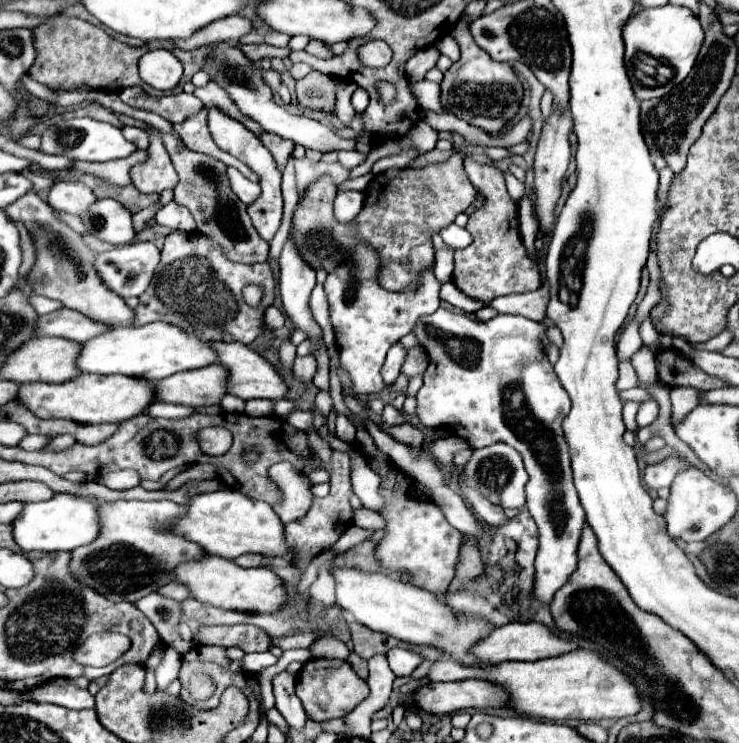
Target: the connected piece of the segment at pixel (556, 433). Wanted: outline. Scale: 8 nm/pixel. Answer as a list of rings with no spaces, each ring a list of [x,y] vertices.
[[[439,308],[435,314],[421,318],[413,330],[421,340],[421,346],[429,354],[429,368],[425,382],[417,394],[417,418],[427,428],[447,428],[455,436],[461,436],[471,448],[491,446],[505,442],[523,454],[523,462],[529,474],[527,484],[527,508],[539,526],[539,554],[535,560],[535,594],[549,604],[555,590],[567,582],[577,566],[577,544],[585,524],[585,510],[579,502],[573,486],[569,448],[561,430],[563,414],[569,410],[569,398],[563,390],[553,366],[547,360],[545,346],[549,338],[539,322],[531,322],[519,316],[495,316],[489,322],[473,320],[463,312]]]

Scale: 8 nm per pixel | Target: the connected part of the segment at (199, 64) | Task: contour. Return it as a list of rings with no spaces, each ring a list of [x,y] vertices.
[[[55,14],[51,16],[43,26],[35,28],[35,46],[39,50],[39,56],[35,60],[35,64],[29,68],[29,76],[49,88],[73,88],[77,84],[89,84],[91,88],[97,90],[107,90],[107,92],[119,92],[127,86],[145,86],[143,80],[139,78],[137,72],[137,62],[139,58],[153,50],[153,48],[165,48],[169,52],[173,52],[179,62],[183,64],[185,72],[181,78],[181,86],[179,92],[183,88],[185,82],[191,80],[193,72],[203,70],[205,62],[207,62],[207,54],[213,52],[213,48],[199,48],[195,52],[185,52],[181,48],[177,48],[173,42],[149,42],[147,46],[141,48],[131,48],[127,44],[121,44],[117,40],[113,40],[109,34],[105,34],[101,28],[83,22],[79,18],[71,18],[71,16],[63,16],[63,14]]]

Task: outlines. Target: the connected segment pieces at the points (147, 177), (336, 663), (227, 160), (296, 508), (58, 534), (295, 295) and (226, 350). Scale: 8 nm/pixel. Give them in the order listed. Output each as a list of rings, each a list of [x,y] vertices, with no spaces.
[[[151,134],[147,162],[131,168],[133,186],[143,194],[159,194],[163,190],[173,190],[179,182],[177,172],[169,160],[169,154],[167,150],[163,150],[161,144],[163,142],[159,142],[159,138]]]
[[[309,660],[305,662],[303,670],[297,678],[297,696],[305,706],[305,712],[311,720],[331,720],[331,718],[343,718],[349,714],[363,698],[367,698],[369,686],[365,680],[361,680],[349,662],[343,660]]]
[[[203,106],[203,110],[199,110],[197,114],[189,116],[185,122],[181,124],[173,124],[173,130],[179,134],[179,138],[183,138],[183,142],[193,150],[197,152],[205,152],[205,154],[211,154],[213,158],[219,158],[223,164],[227,166],[233,166],[237,168],[245,178],[249,178],[251,182],[259,182],[259,176],[249,168],[245,166],[241,160],[235,160],[231,154],[227,154],[225,150],[221,150],[211,134],[209,134],[209,128],[207,128],[207,108]]]
[[[279,462],[279,464],[271,466],[269,476],[283,492],[283,502],[273,506],[273,510],[279,514],[279,518],[287,524],[301,514],[305,516],[307,510],[311,508],[311,500],[313,500],[309,478],[297,474],[295,468],[287,462]]]
[[[55,494],[47,502],[27,502],[23,512],[13,522],[13,536],[21,550],[31,552],[59,552],[75,550],[91,544],[99,536],[99,502],[91,502],[73,494]]]
[[[291,234],[281,250],[279,264],[281,264],[279,292],[285,314],[293,320],[295,328],[305,330],[309,338],[317,342],[321,338],[321,328],[315,322],[309,308],[309,296],[315,286],[315,270],[307,266],[307,262],[303,262],[303,256],[299,254]]]
[[[215,342],[213,348],[217,350],[217,362],[223,362],[231,370],[231,390],[229,394],[235,394],[243,400],[251,398],[267,398],[267,400],[281,400],[287,396],[289,388],[283,382],[281,374],[275,370],[273,364],[269,364],[261,354],[251,350],[249,346],[241,342]]]

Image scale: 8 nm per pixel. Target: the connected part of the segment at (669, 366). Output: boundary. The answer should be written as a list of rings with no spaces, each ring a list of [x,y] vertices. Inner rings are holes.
[[[661,350],[657,354],[657,372],[659,372],[659,380],[671,388],[695,386],[707,392],[723,386],[723,382],[711,378],[709,374],[703,374],[703,370],[699,370],[691,360],[687,360],[677,352],[673,354],[673,350]]]

